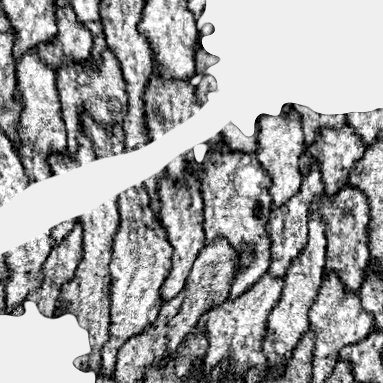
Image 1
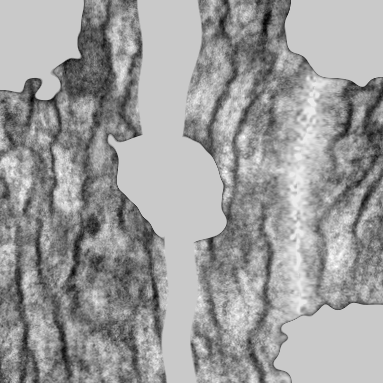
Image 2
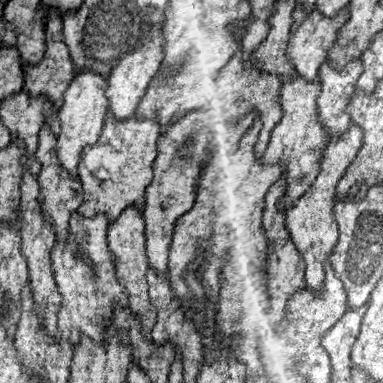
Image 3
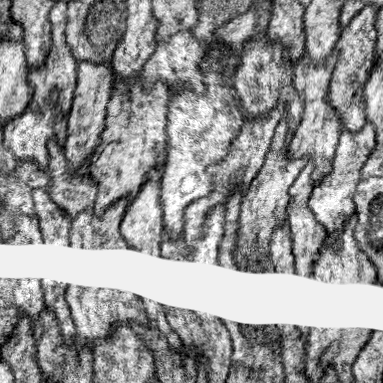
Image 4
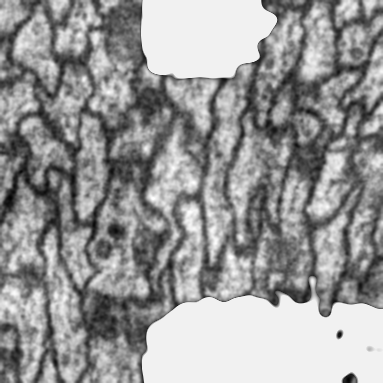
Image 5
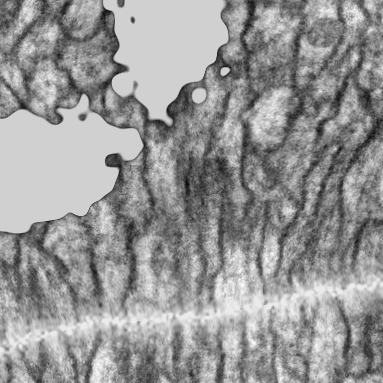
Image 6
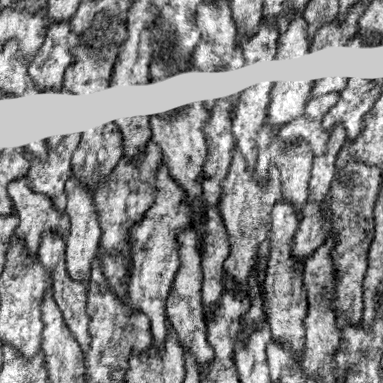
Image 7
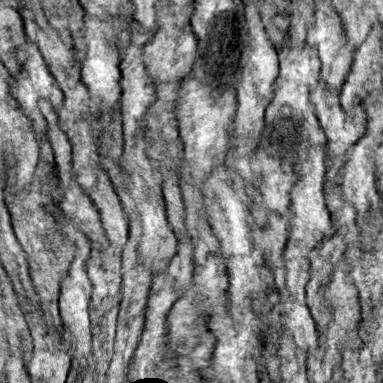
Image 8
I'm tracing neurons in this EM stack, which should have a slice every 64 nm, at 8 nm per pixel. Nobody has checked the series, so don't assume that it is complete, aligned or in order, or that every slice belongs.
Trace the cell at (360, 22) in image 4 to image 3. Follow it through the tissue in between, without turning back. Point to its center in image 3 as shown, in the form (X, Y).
(338, 89)

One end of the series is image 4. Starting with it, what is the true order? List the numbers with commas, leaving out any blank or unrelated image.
4, 3, 1, 2, 5, 7, 8, 6

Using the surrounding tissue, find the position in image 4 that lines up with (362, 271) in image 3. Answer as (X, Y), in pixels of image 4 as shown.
(382, 243)

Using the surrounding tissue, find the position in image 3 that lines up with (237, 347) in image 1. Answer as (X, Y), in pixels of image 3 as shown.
(83, 340)

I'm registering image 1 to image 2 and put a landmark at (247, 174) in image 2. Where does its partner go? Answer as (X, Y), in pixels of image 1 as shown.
(112, 131)

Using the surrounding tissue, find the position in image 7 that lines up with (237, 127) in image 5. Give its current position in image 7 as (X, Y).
(223, 153)

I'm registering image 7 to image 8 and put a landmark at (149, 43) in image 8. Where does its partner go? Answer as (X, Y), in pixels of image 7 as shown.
(241, 59)

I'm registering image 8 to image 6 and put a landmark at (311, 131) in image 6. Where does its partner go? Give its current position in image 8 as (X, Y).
(70, 101)

